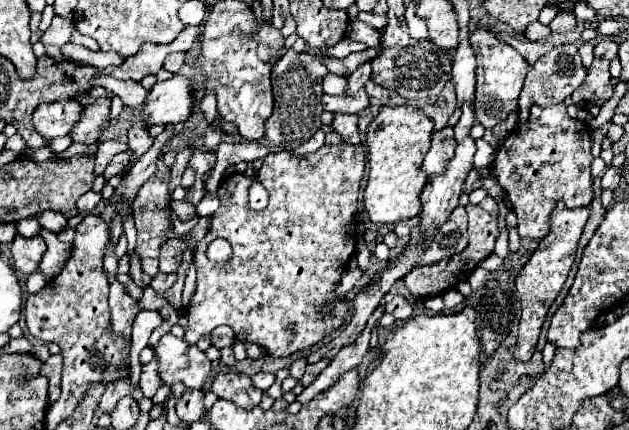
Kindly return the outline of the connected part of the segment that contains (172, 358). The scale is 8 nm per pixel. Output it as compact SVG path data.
M164 334L156 346L152 346L158 358L158 376L164 384L182 382L186 388L200 390L210 374L210 360L196 346L190 346L184 338Z

